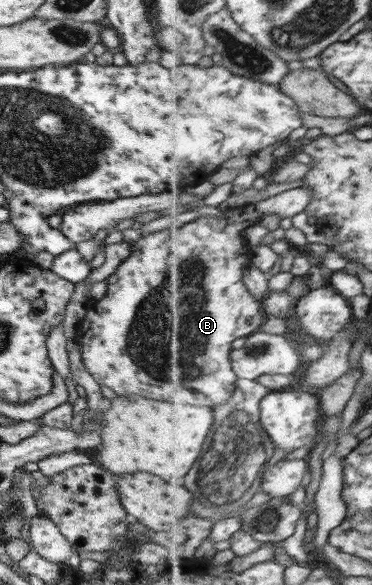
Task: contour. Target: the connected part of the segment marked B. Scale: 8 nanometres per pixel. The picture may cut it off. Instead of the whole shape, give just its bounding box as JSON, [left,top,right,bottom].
[78,188,314,404]

